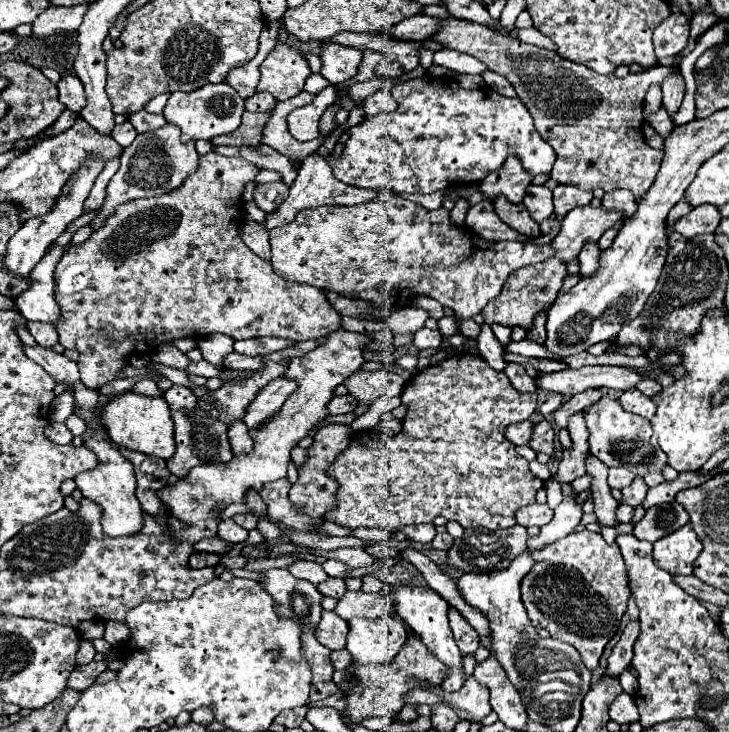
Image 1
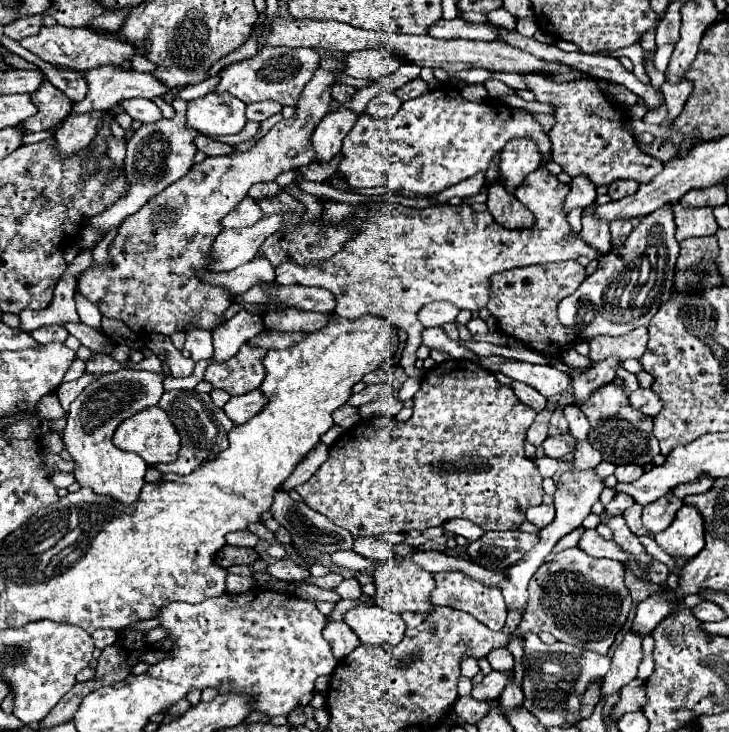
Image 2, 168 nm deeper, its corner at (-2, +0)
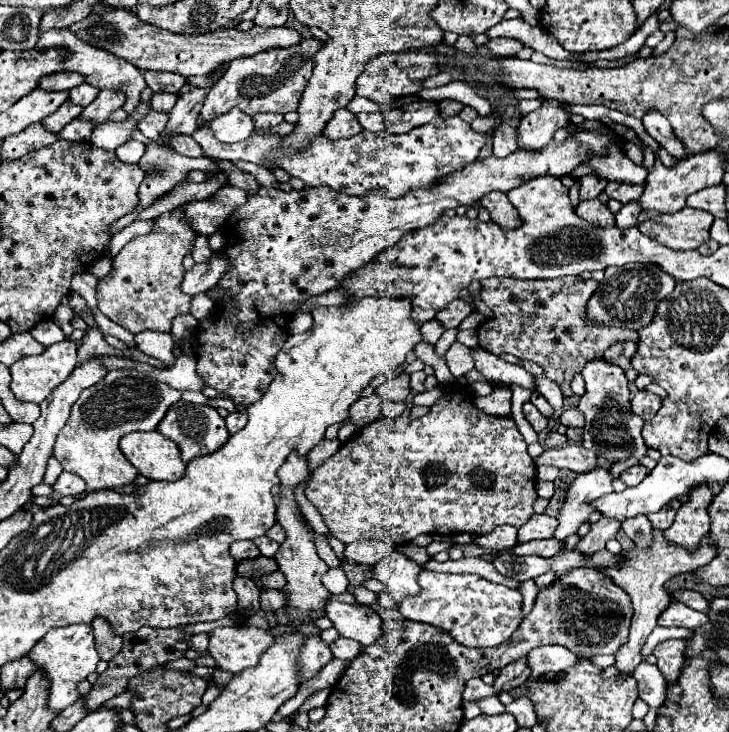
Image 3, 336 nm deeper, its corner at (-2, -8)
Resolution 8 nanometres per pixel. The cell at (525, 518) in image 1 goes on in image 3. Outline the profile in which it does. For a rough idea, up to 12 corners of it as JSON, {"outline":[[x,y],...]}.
{"outline":[[534,514],[520,530],[518,542],[552,538],[558,520]]}

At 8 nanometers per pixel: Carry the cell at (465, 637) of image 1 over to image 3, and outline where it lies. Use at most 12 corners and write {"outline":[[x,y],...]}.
{"outline":[[482,678],[466,682],[464,700],[478,700],[494,694]]}

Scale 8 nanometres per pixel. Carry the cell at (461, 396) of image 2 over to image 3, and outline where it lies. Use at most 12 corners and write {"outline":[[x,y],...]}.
{"outline":[[444,386],[360,428],[306,498],[340,542],[534,516],[512,416]]}

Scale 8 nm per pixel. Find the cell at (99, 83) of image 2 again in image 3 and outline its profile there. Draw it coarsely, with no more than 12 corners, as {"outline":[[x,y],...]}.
{"outline":[[154,92],[150,104],[158,112],[170,112],[178,100],[170,92]]}

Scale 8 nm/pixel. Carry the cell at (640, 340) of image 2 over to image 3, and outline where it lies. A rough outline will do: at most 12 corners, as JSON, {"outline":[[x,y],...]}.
{"outline":[[580,276],[488,278],[480,348],[544,368],[564,396],[638,332],[584,322]]}

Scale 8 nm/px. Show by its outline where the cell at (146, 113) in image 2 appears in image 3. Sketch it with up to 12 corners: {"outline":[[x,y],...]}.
{"outline":[[70,30],[40,36],[36,48],[66,50],[64,72],[126,94],[134,114],[146,88],[142,70]]}

